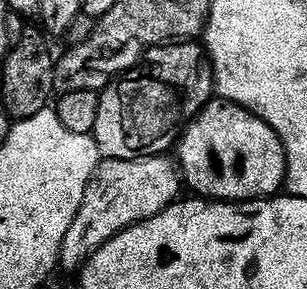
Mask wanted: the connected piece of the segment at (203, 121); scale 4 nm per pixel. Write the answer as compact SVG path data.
M219 98L209 100L183 129L178 148L179 144L178 171L183 183L187 187L189 184L197 197L212 202L267 200L285 187L286 150L282 138L278 138L262 118L250 114L242 106Z

